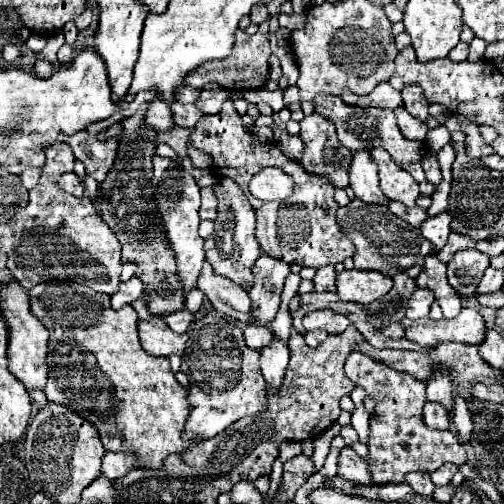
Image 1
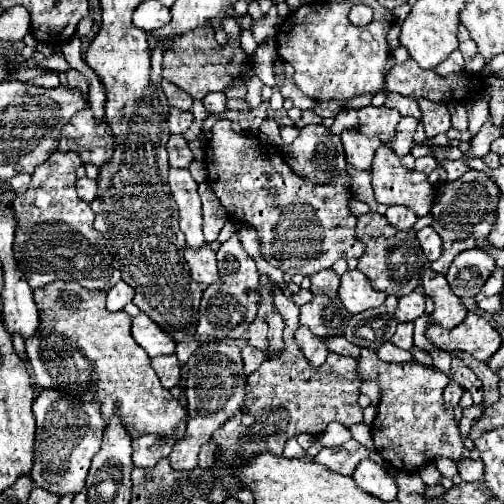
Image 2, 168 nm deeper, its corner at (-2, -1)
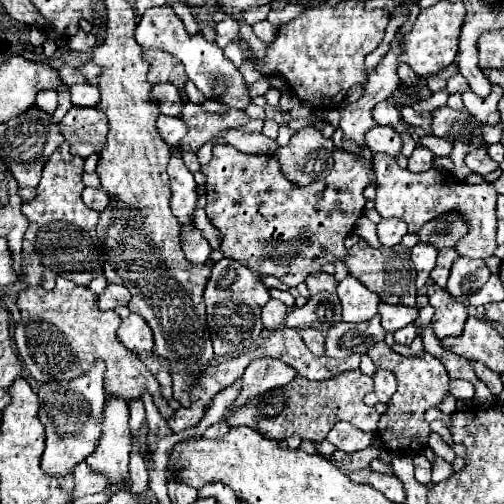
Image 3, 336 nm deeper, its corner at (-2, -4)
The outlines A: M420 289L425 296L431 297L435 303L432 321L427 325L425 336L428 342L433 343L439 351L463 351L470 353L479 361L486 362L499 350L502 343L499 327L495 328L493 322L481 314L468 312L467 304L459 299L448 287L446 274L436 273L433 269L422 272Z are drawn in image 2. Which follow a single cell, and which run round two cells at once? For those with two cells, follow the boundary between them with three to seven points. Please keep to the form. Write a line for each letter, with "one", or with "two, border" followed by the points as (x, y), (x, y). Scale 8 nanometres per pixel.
A: two, border (468, 312), (460, 322), (451, 328), (431, 322)

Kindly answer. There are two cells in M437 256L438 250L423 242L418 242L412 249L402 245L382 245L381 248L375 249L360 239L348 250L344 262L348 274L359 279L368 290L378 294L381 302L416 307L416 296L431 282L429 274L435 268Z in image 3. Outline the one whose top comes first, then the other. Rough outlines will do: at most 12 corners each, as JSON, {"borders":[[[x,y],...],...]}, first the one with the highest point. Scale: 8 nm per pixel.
{"borders":[[[360,239],[344,260],[381,302],[416,307],[406,246]],[[423,242],[411,249],[417,292],[431,282],[438,250]]]}

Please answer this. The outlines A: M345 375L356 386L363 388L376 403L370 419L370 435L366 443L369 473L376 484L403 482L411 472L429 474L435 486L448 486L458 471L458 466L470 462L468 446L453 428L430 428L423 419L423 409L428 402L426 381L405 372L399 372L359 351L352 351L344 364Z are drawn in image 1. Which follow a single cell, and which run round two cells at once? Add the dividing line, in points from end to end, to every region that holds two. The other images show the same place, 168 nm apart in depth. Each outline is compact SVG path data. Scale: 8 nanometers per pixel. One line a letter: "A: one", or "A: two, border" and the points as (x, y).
A: two, border (457, 466), (452, 462), (446, 462), (429, 474)

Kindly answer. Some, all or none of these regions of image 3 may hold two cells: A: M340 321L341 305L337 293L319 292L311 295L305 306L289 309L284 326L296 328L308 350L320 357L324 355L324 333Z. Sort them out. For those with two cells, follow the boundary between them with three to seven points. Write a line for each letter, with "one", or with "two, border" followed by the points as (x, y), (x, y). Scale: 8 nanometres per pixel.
A: two, border (296, 328), (307, 325), (323, 333)

